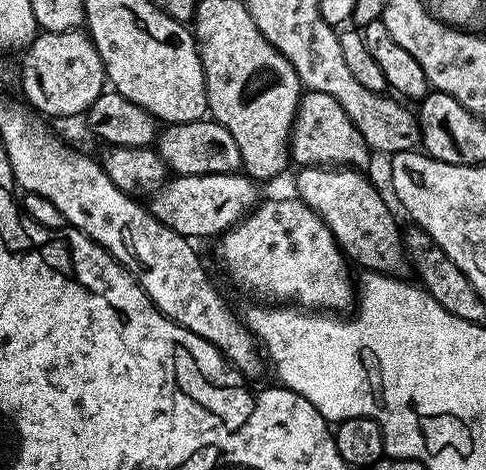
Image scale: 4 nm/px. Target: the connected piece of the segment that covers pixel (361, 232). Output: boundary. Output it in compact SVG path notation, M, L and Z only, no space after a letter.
M311 165L297 170L298 178L294 181L293 192L297 200L312 207L324 219L324 223L332 231L339 247L351 262L359 261L363 270L371 273L389 273L391 275L401 274L402 268L407 268L408 258L404 252L404 233L398 230L398 221L390 210L388 202L382 198L382 193L369 181L365 172L351 169L349 167L327 167L325 165Z

